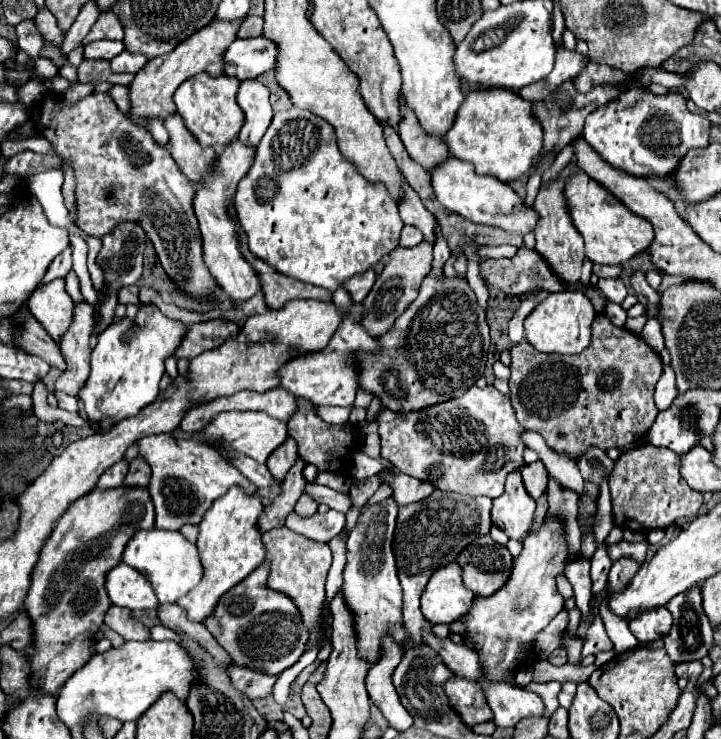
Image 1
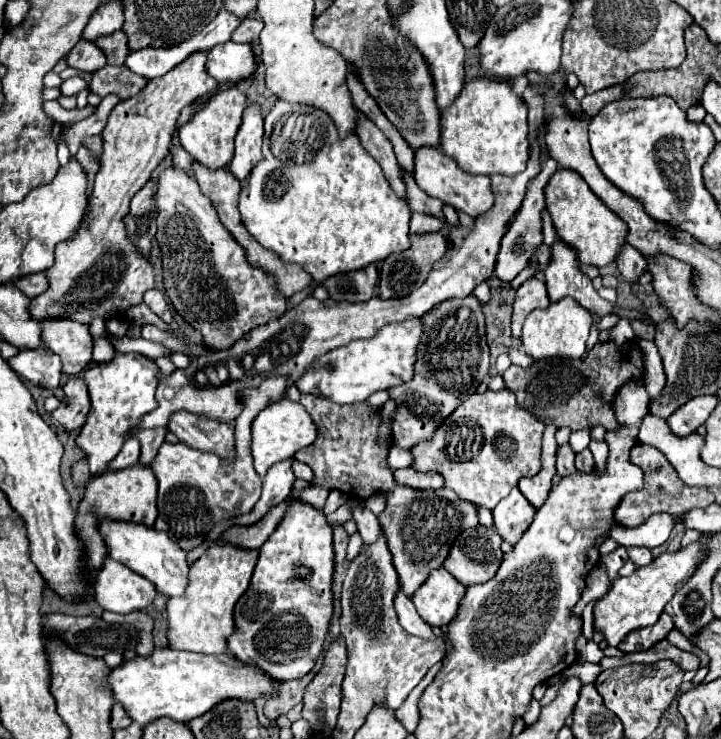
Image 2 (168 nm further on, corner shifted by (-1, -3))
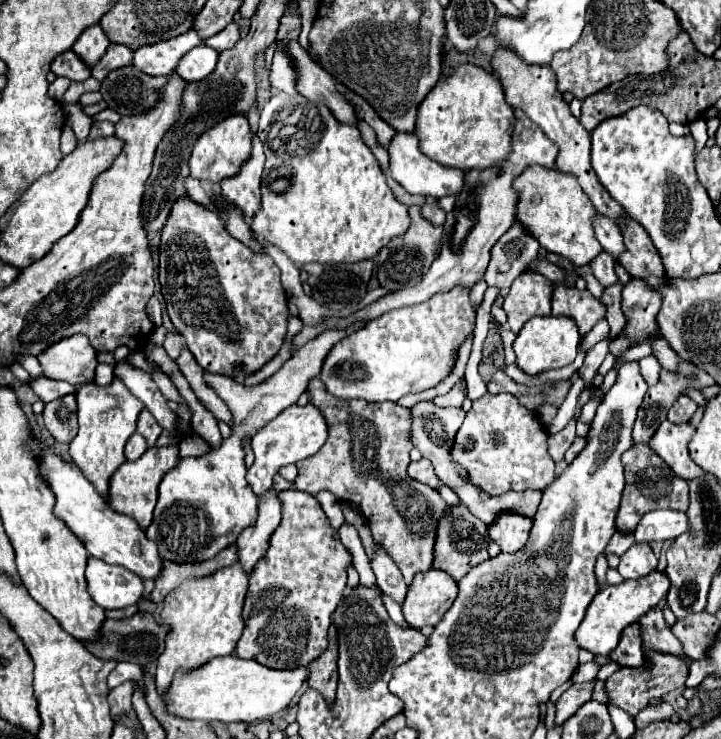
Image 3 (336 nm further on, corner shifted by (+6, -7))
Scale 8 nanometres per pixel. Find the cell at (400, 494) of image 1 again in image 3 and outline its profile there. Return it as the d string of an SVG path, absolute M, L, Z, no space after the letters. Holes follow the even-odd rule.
M420 459L420 461L412 461L410 467L408 467L408 475L420 483L426 483L430 487L438 487L440 485L440 479L436 477L434 473L434 467L428 459Z

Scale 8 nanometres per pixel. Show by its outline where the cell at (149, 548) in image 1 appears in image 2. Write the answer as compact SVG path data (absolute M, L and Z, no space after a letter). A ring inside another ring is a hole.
M105 521L105 525L101 525L101 535L107 543L109 557L127 565L131 571L139 573L141 577L149 579L159 593L167 597L177 597L185 593L187 575L189 575L187 553L181 547L177 547L177 543L169 535L157 529L149 529L145 525L123 523L123 521Z

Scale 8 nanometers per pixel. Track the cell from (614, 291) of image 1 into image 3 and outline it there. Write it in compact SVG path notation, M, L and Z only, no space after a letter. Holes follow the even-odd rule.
M608 251L598 253L592 261L590 261L592 273L594 277L602 283L602 287L610 287L614 283L618 283L618 277L614 273L614 257Z

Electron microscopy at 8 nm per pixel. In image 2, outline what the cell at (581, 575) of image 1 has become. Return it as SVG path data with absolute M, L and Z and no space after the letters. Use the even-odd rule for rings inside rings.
M587 641L587 647L584 651L578 652L578 661L588 661L589 663L599 663L603 659L603 651L599 649L599 645L595 645L593 641Z

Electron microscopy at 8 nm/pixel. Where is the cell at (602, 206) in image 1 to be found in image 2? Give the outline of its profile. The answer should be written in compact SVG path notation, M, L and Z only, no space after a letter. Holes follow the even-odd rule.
M557 169L553 179L549 179L549 187L545 187L547 209L553 217L553 225L561 241L569 243L577 249L577 257L581 263L603 267L615 261L621 247L627 243L627 227L625 223L593 195L589 185L577 175L577 171Z

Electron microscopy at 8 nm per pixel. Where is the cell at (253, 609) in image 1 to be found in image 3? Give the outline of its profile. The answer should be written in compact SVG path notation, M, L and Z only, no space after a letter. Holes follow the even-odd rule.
M288 489L280 491L278 499L282 503L282 523L270 539L270 549L266 557L254 567L250 575L248 597L244 603L244 633L238 641L236 655L242 659L256 659L258 663L274 669L290 669L300 665L310 665L328 647L328 627L332 623L332 613L342 601L346 587L346 569L352 565L352 555L342 545L338 531L330 527L326 513L322 511L316 497Z

